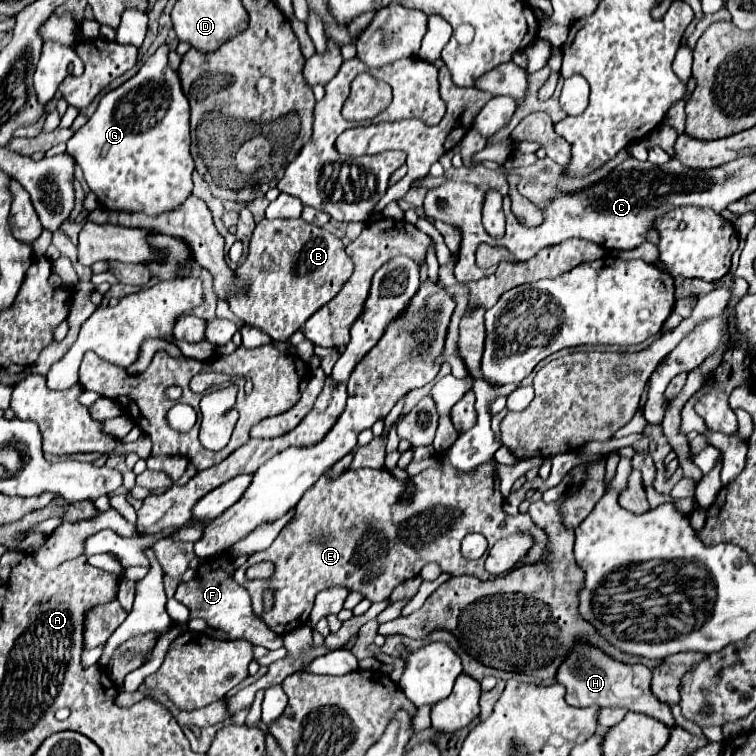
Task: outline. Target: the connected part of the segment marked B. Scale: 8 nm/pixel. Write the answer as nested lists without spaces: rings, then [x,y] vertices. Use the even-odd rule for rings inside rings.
[[[263,219],[257,223],[247,261],[237,269],[241,279],[249,281],[249,293],[229,299],[231,311],[245,321],[245,325],[257,327],[275,341],[285,341],[303,323],[323,307],[345,279],[353,273],[353,263],[345,253],[343,241],[303,219]]]

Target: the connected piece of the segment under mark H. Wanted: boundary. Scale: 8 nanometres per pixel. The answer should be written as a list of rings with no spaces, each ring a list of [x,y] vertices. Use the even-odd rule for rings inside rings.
[[[577,645],[569,655],[569,659],[565,659],[565,663],[561,665],[561,673],[557,673],[557,681],[565,685],[567,689],[565,699],[573,707],[589,707],[589,705],[621,707],[627,711],[635,711],[659,719],[669,727],[675,725],[671,717],[671,709],[659,703],[651,693],[651,669],[647,669],[645,665],[617,663],[595,647]]]

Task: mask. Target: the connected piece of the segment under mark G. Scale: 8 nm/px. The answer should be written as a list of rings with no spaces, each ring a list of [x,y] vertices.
[[[161,45],[137,71],[137,75],[103,95],[93,117],[67,141],[67,153],[73,155],[83,169],[89,189],[97,195],[103,209],[161,215],[185,203],[193,191],[191,175],[195,171],[191,155],[189,101],[181,91],[177,73],[167,65],[167,45]]]

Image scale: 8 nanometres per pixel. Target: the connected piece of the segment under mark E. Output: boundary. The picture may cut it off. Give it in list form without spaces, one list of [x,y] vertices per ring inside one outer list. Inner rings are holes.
[[[443,461],[441,469],[429,467],[415,475],[413,481],[417,495],[413,501],[403,503],[403,487],[387,469],[349,469],[337,479],[325,473],[317,481],[317,487],[303,495],[295,507],[295,515],[273,545],[253,553],[245,565],[235,571],[233,579],[249,591],[253,611],[257,611],[277,635],[283,635],[307,623],[313,599],[321,589],[345,587],[361,593],[371,603],[381,603],[389,599],[397,585],[417,577],[427,563],[437,563],[441,571],[451,577],[469,573],[479,579],[491,579],[483,567],[485,555],[479,561],[467,561],[459,553],[461,539],[471,531],[485,535],[489,549],[499,539],[527,533],[533,537],[533,549],[525,555],[524,563],[536,563],[545,555],[547,537],[535,527],[531,517],[527,513],[507,515],[503,511],[503,497],[493,465],[487,463],[469,473],[461,473]],[[265,559],[275,563],[275,575],[269,581],[249,581],[245,569]],[[265,593],[273,593],[271,611],[263,611]]]

